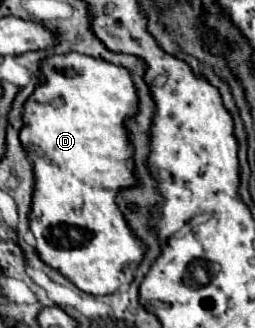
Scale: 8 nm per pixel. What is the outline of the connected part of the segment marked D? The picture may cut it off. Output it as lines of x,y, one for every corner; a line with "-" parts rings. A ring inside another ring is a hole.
78,53
52,55
42,63
42,73
46,77
46,83
36,87
34,95
28,99
28,103
24,107
24,127
20,131
20,141
22,141
24,149
28,151
30,161
34,163
34,177
36,177
34,197
32,197
32,211
30,211
30,231
36,237
36,251
42,257
44,263
58,269
80,291
90,293
90,295
112,295
120,287
126,287
126,285
132,283
134,273
136,273
138,265
142,263
142,259
146,255
146,245
142,243
140,237
134,235
134,231
126,223
126,217
124,217
124,213
120,211
120,207
116,205
116,199
114,199
120,191
132,189
132,187
138,185
138,177
134,173
134,147
132,147
132,141
130,141
128,129
126,129
126,119
134,119
138,115
138,91
134,87
132,75
130,75
130,71
126,67
114,65
114,63
106,61
106,59
94,59
90,55
78,55

